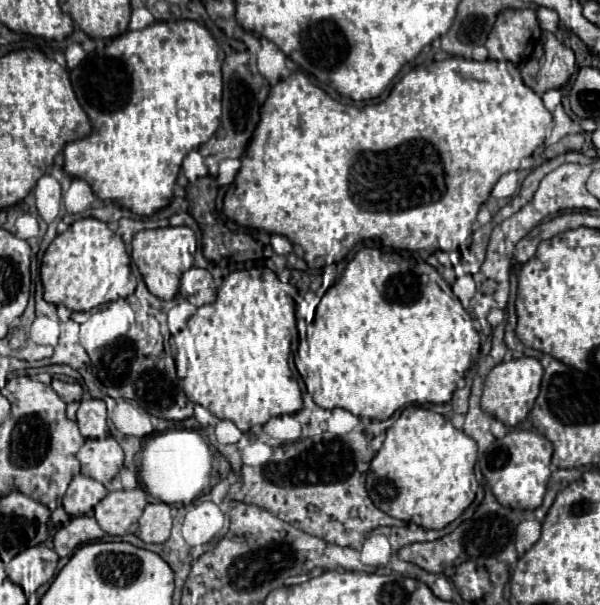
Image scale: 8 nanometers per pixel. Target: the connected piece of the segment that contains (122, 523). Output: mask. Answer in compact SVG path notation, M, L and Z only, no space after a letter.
M140 487L132 491L112 491L94 507L96 521L110 535L135 534L146 503L146 493Z

